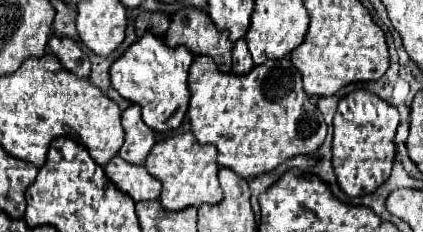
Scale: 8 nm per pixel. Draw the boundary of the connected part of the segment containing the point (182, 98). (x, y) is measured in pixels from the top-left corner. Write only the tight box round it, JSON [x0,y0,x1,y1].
[110,34,194,132]

